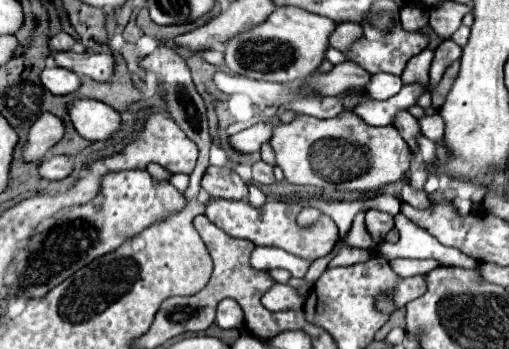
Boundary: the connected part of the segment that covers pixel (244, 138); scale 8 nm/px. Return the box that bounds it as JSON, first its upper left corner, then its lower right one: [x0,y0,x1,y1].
[230,120,282,154]

